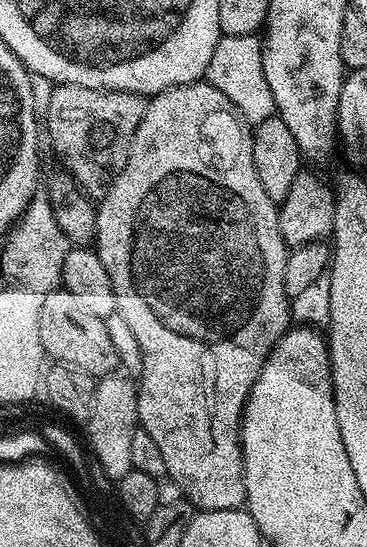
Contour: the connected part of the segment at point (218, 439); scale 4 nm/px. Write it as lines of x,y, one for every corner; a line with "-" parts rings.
208,82
184,84
157,93
146,103
143,122
135,130
127,166
113,179
108,192
100,197
96,205
97,234
95,251
103,262
115,290
117,310
124,321
131,326
136,341
142,348
143,366
137,384
137,423
151,434
151,438
163,453
163,462
167,462
168,479
173,479
182,488
184,499
202,512
211,510
231,510
241,508
245,502
245,467
241,453
241,415
251,386
263,370
263,362
279,342
279,338
291,327
291,297
285,292
283,274
287,270
287,258
290,249
279,230
277,217
278,205
267,198
259,174
255,174
253,157
253,128
235,110
235,102
215,90

